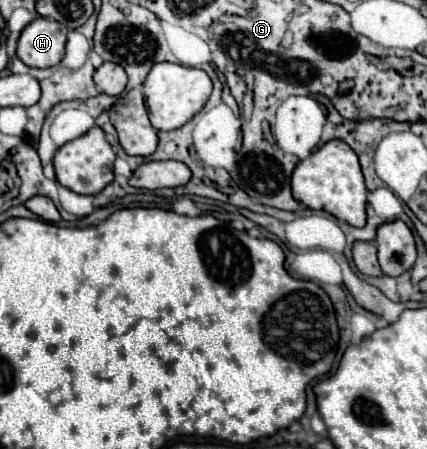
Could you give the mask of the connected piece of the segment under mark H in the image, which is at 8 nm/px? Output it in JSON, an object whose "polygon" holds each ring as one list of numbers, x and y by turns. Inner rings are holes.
{"polygon":[[36,17,18,39,16,55,28,67,48,69,62,61,66,45,66,27,48,17]]}

